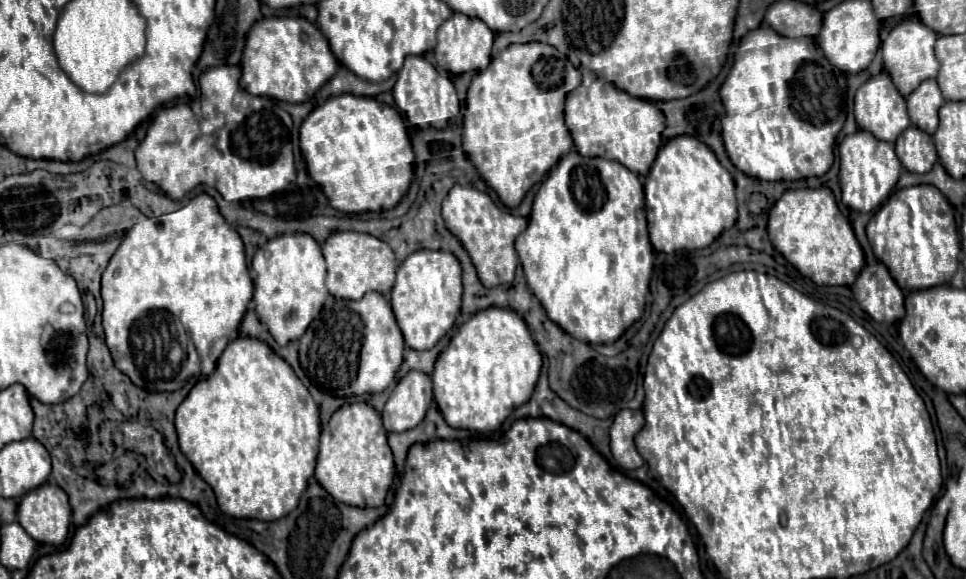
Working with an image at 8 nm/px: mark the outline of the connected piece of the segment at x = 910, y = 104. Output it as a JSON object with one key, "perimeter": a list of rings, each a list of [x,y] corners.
{"perimeter":[[[927,79],[923,81],[909,97],[907,97],[907,111],[911,117],[911,123],[915,127],[919,127],[921,131],[927,131],[929,135],[933,135],[937,131],[939,125],[939,117],[937,111],[943,103],[943,95],[939,91],[939,85],[935,83],[935,79]]]}

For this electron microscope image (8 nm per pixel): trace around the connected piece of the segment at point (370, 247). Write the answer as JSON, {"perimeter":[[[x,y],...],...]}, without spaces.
{"perimeter":[[[339,231],[333,233],[325,245],[323,255],[327,261],[327,291],[337,299],[361,299],[367,291],[379,291],[381,295],[389,295],[395,283],[397,261],[391,247],[369,235],[357,231]]]}

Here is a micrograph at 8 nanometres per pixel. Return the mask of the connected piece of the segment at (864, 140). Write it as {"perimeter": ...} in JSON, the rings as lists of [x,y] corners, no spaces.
{"perimeter":[[[855,131],[853,135],[841,141],[839,159],[841,159],[839,181],[843,191],[843,203],[859,213],[871,213],[879,209],[883,201],[891,195],[901,175],[901,163],[895,155],[895,145],[875,139],[869,131]]]}

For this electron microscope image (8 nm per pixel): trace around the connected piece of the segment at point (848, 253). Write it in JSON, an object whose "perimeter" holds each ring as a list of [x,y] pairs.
{"perimeter":[[[827,187],[785,191],[769,213],[767,229],[773,247],[803,277],[809,277],[817,285],[853,285],[865,265],[851,223],[839,213],[835,197]]]}

